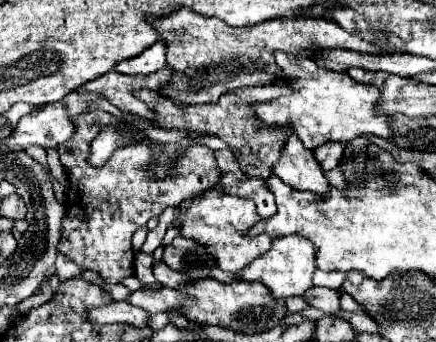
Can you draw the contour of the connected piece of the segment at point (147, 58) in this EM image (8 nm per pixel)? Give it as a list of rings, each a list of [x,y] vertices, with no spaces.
[[[159,40],[153,46],[149,46],[143,54],[139,54],[137,58],[123,60],[119,66],[115,66],[115,70],[119,70],[121,74],[129,74],[129,76],[153,74],[153,72],[157,72],[157,70],[167,66],[165,52],[167,52],[167,46],[165,46],[163,40]]]

